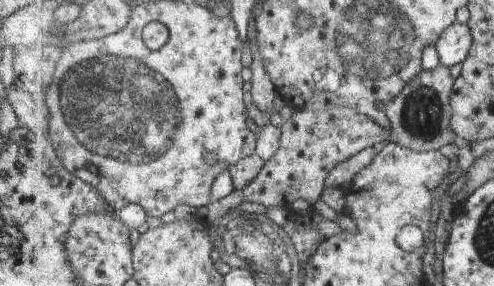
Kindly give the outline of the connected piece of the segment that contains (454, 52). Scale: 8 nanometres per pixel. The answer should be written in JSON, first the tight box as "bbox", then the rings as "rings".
{"bbox":[436,22,473,67],"rings":[[[454,22],[437,41],[436,49],[441,59],[441,64],[452,67],[463,63],[472,49],[473,35],[468,23]]]}

